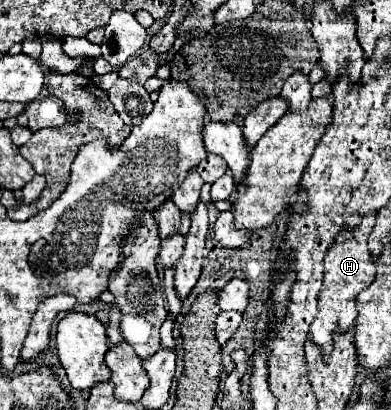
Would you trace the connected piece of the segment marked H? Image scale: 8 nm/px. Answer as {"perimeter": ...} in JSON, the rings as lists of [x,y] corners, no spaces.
{"perimeter":[[[375,211],[365,215],[361,223],[353,229],[341,229],[341,233],[335,237],[335,243],[329,247],[323,265],[325,265],[325,279],[323,279],[323,289],[319,293],[319,313],[315,321],[311,323],[311,339],[315,345],[321,347],[323,357],[327,359],[331,347],[333,347],[333,335],[337,329],[349,331],[357,319],[357,295],[369,287],[375,281],[375,259],[367,249],[367,237],[375,225]]]}

